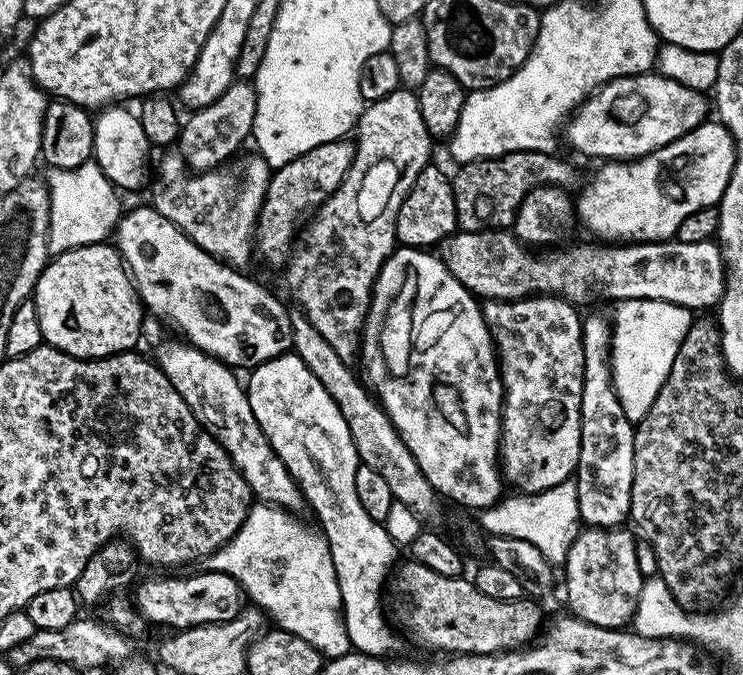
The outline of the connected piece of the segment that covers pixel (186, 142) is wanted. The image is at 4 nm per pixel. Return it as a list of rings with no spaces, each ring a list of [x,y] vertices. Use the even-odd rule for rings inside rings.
[[[233,82],[226,94],[218,98],[218,102],[210,102],[210,106],[195,109],[189,115],[192,117],[189,120],[187,117],[180,129],[178,152],[184,157],[185,165],[193,173],[209,172],[211,168],[223,165],[229,158],[235,157],[241,151],[239,148],[243,146],[244,140],[246,144],[251,137],[255,113],[256,90],[248,82]]]

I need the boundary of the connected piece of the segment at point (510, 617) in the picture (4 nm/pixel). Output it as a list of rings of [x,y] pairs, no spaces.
[[[417,562],[409,563],[401,563],[391,573],[386,584],[386,600],[390,605],[391,619],[401,629],[404,627],[408,631],[408,636],[414,643],[421,644],[424,648],[433,648],[436,652],[448,652],[444,654],[489,656],[491,652],[507,652],[525,647],[541,635],[545,620],[535,599],[521,598],[514,602],[497,602],[494,598],[486,598],[486,594],[482,594],[482,590],[478,590],[471,579],[464,580],[465,578],[460,576],[443,577],[428,566]]]

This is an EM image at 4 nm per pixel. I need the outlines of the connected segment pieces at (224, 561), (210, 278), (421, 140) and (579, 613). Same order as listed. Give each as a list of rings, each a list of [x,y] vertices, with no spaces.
[[[253,503],[246,522],[231,542],[224,544],[202,562],[210,572],[230,574],[242,586],[245,597],[261,613],[273,620],[275,627],[289,632],[302,642],[310,642],[321,657],[331,658],[353,651],[344,625],[342,594],[330,558],[330,546],[323,532],[307,528],[299,515],[274,504]]]
[[[151,206],[145,208],[136,208],[133,212],[125,211],[121,215],[120,223],[116,225],[114,233],[114,247],[123,258],[124,263],[132,277],[133,284],[136,285],[136,292],[140,295],[140,303],[144,305],[149,313],[152,312],[156,316],[165,316],[172,324],[177,324],[184,331],[183,339],[191,344],[193,348],[200,348],[203,352],[207,352],[210,356],[215,356],[217,360],[221,360],[223,364],[231,366],[233,369],[251,370],[256,368],[262,362],[273,360],[284,355],[292,346],[292,318],[289,309],[284,309],[284,304],[272,292],[267,292],[262,285],[250,277],[244,276],[243,271],[237,270],[211,256],[209,252],[204,252],[196,243],[187,236],[181,228],[174,226],[174,222],[170,222],[166,218],[162,218],[162,214],[158,214],[156,209]]]
[[[403,86],[386,98],[373,100],[360,113],[354,124],[354,143],[356,153],[354,162],[338,190],[325,204],[315,209],[312,221],[303,225],[295,241],[291,256],[286,261],[288,268],[288,288],[296,299],[295,307],[303,312],[305,318],[334,346],[338,358],[349,362],[362,348],[364,321],[368,307],[372,305],[372,287],[376,285],[382,266],[388,261],[397,247],[396,219],[398,210],[414,186],[414,178],[429,167],[428,155],[432,152],[433,137],[428,135],[426,122],[422,122],[422,110],[418,110],[416,92]]]
[[[585,527],[576,533],[562,565],[571,615],[594,626],[620,630],[631,625],[638,594],[646,583],[646,577],[638,570],[637,537],[626,529]]]

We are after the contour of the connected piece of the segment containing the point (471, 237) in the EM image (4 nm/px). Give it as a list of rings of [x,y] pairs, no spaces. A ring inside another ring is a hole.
[[[457,230],[438,245],[438,255],[446,266],[446,270],[450,270],[450,274],[454,278],[458,278],[458,282],[462,282],[464,288],[468,289],[473,296],[483,298],[484,300],[522,300],[525,296],[561,296],[564,300],[569,300],[570,303],[577,306],[592,304],[595,300],[612,300],[611,302],[622,300],[657,300],[658,302],[674,302],[678,306],[689,310],[712,308],[716,303],[719,305],[723,301],[726,265],[724,256],[720,253],[720,245],[715,239],[707,240],[706,242],[682,242],[673,238],[671,240],[649,240],[647,242],[624,242],[619,246],[609,246],[604,242],[592,243],[596,244],[573,243],[571,246],[557,247],[555,250],[529,250],[520,243],[520,239],[515,234],[508,230],[493,230],[491,232],[461,232]]]

